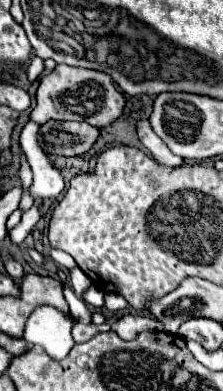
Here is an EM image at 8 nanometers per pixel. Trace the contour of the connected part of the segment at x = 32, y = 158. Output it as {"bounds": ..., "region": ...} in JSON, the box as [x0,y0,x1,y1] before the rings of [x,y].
{"bounds":[20,121,64,199],"region":[[[28,121],[20,133],[20,145],[33,174],[30,195],[33,198],[56,199],[64,189],[64,179],[54,161],[38,147],[38,129],[38,123]]]}

